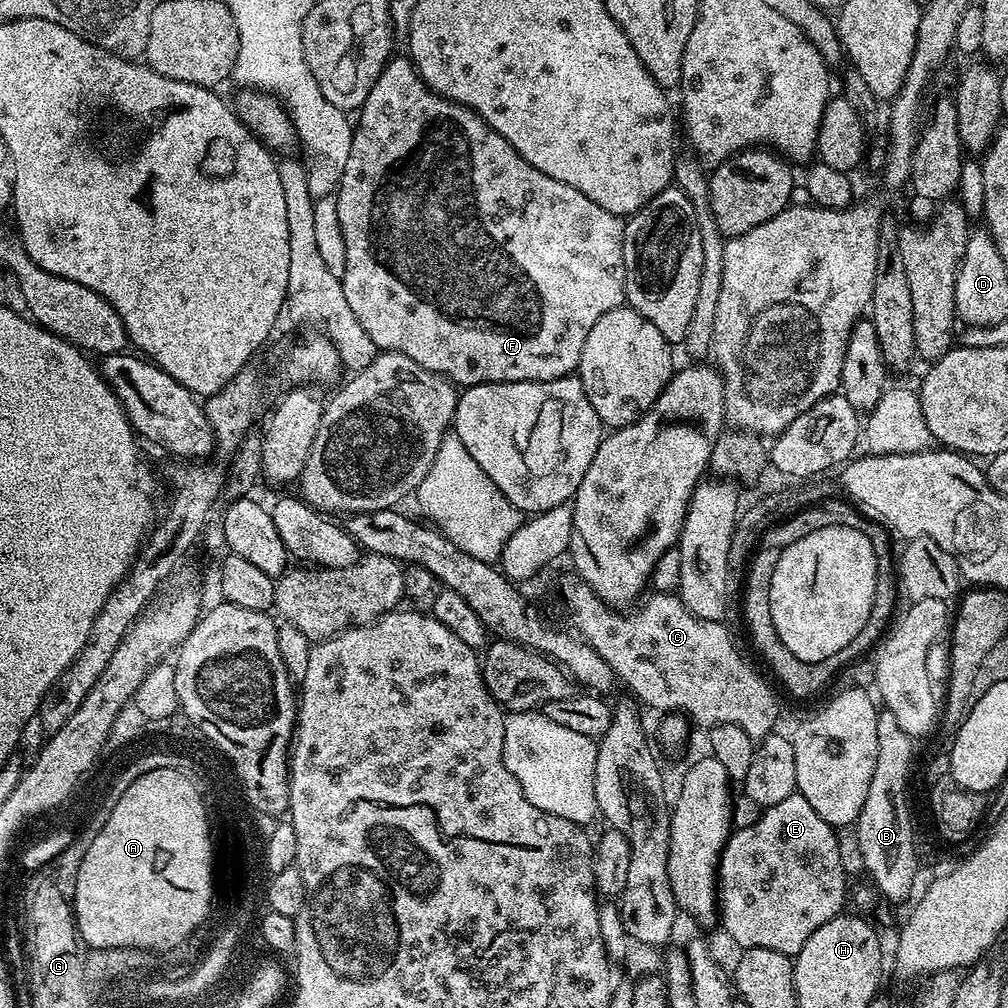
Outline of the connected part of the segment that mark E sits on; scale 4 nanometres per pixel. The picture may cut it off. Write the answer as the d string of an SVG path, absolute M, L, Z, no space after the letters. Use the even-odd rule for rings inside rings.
M794 794L790 798L782 798L782 802L777 804L767 805L753 825L737 828L731 833L725 843L725 848L720 852L718 861L718 920L721 925L724 923L725 934L737 944L737 949L778 950L794 958L800 953L802 946L806 946L806 938L810 938L810 934L814 934L818 926L826 926L830 918L839 916L845 911L844 899L847 896L849 899L850 888L848 892L848 880L844 877L844 860L840 857L840 844L836 841L836 836L838 836L837 829L827 824L814 810L814 806L810 806L810 802L806 802L806 798L799 794Z

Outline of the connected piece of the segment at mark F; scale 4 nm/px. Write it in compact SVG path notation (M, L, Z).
M396 54L389 59L388 65L384 67L382 74L374 82L374 86L370 90L363 108L359 109L358 116L360 116L360 121L357 119L354 124L350 158L346 158L346 170L340 179L340 187L335 191L338 204L338 221L342 228L342 237L346 246L346 266L342 281L344 283L346 301L349 302L350 309L354 310L357 321L361 323L362 329L366 330L366 333L373 339L377 349L406 354L406 358L414 358L414 362L418 362L418 366L422 366L431 372L437 372L440 376L447 376L457 386L534 382L535 380L553 380L554 378L573 375L579 369L580 359L582 358L582 346L586 342L586 334L590 334L594 322L598 322L598 318L602 318L602 314L610 314L610 310L619 308L625 303L625 221L621 217L610 214L610 210L602 210L602 206L598 206L598 202L590 202L590 198L586 198L586 194L582 194L582 190L574 190L574 186L566 186L566 182L558 182L558 178L550 178L550 174L542 174L542 170L538 170L533 164L526 162L526 158L522 158L522 154L518 154L514 150L514 146L510 146L510 142L506 142L506 138L502 138L502 134L494 131L471 108L464 104L456 104L452 100L445 100L443 96L437 96L429 88L427 82L417 74L411 59L407 55L401 54L399 56L399 54Z

